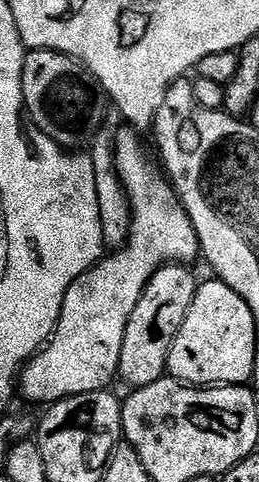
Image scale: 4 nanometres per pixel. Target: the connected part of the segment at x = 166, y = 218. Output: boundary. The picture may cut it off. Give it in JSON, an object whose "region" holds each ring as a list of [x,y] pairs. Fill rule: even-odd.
{"region":[[[120,128],[115,137],[115,170],[131,200],[131,230],[121,249],[104,256],[78,277],[65,295],[61,319],[51,340],[21,369],[21,393],[42,407],[50,407],[73,395],[102,393],[119,372],[121,343],[137,299],[162,265],[191,263],[200,256],[197,231],[158,168],[151,166],[138,132]],[[159,172],[159,173],[158,173]]]}

